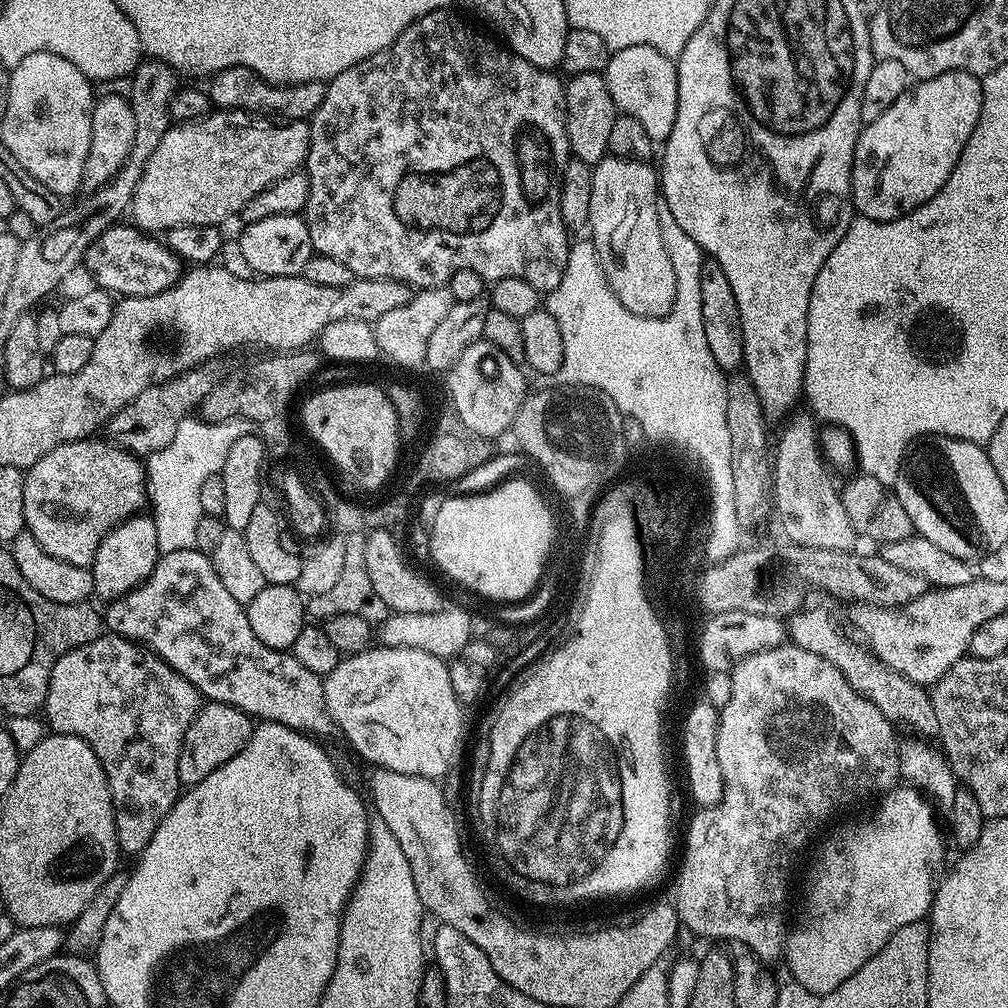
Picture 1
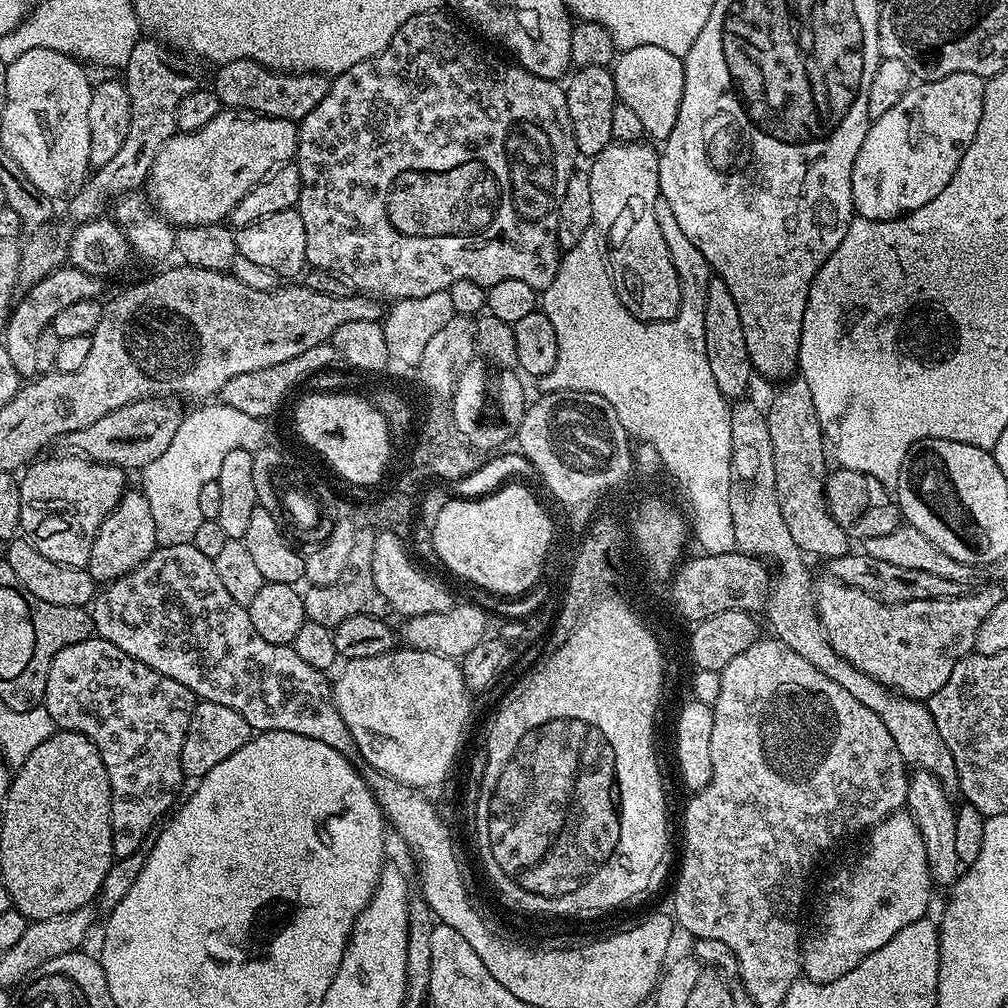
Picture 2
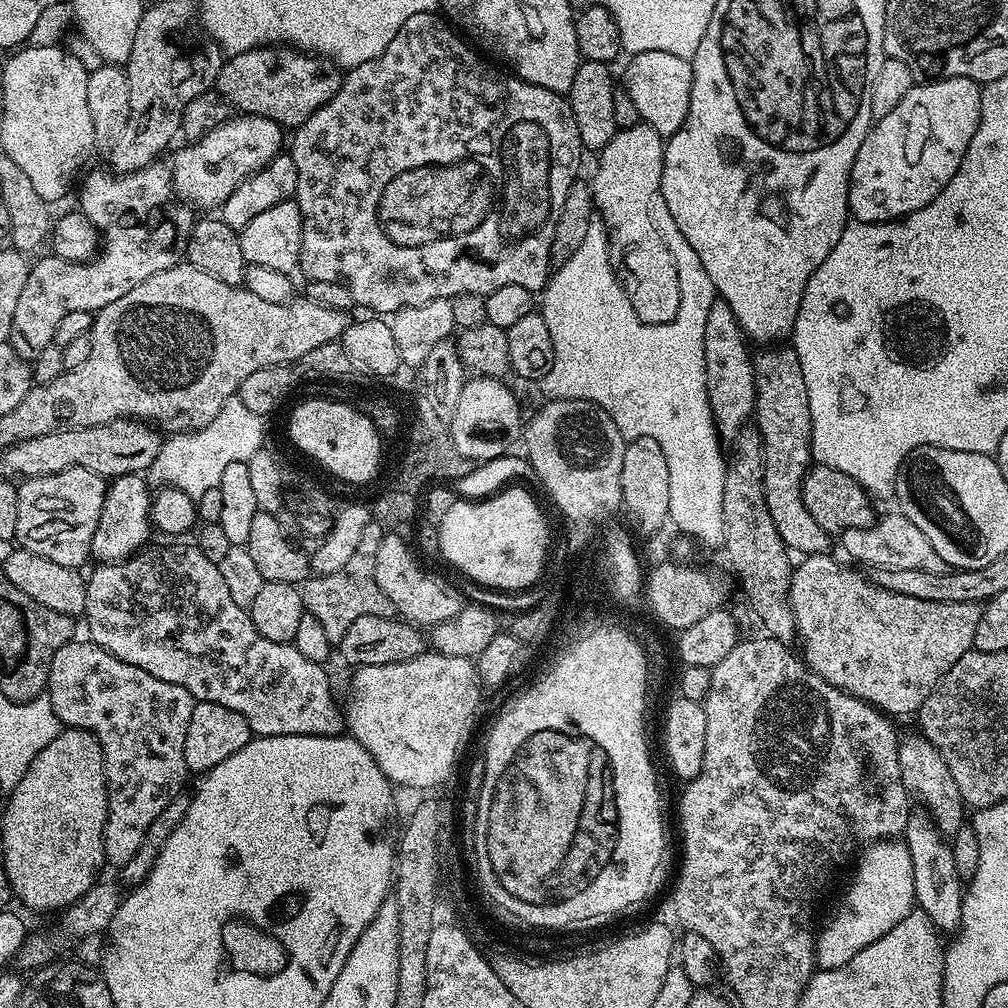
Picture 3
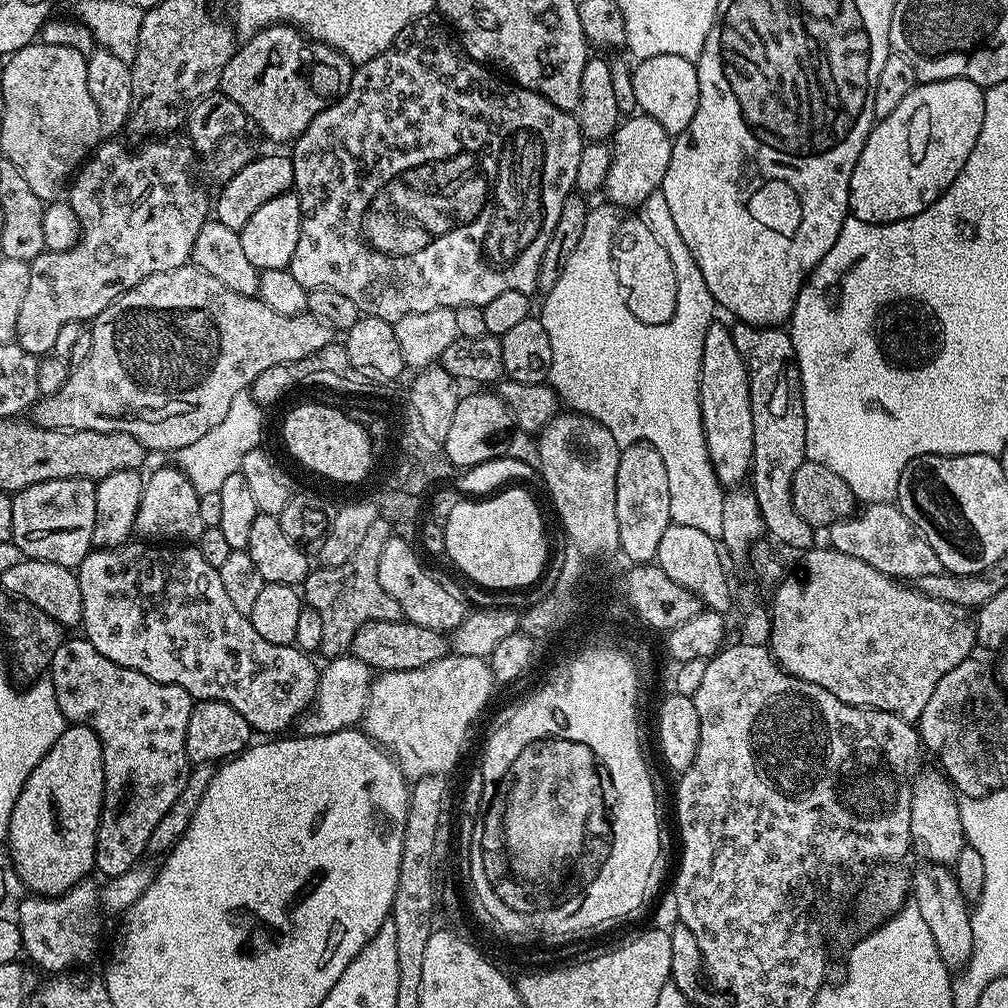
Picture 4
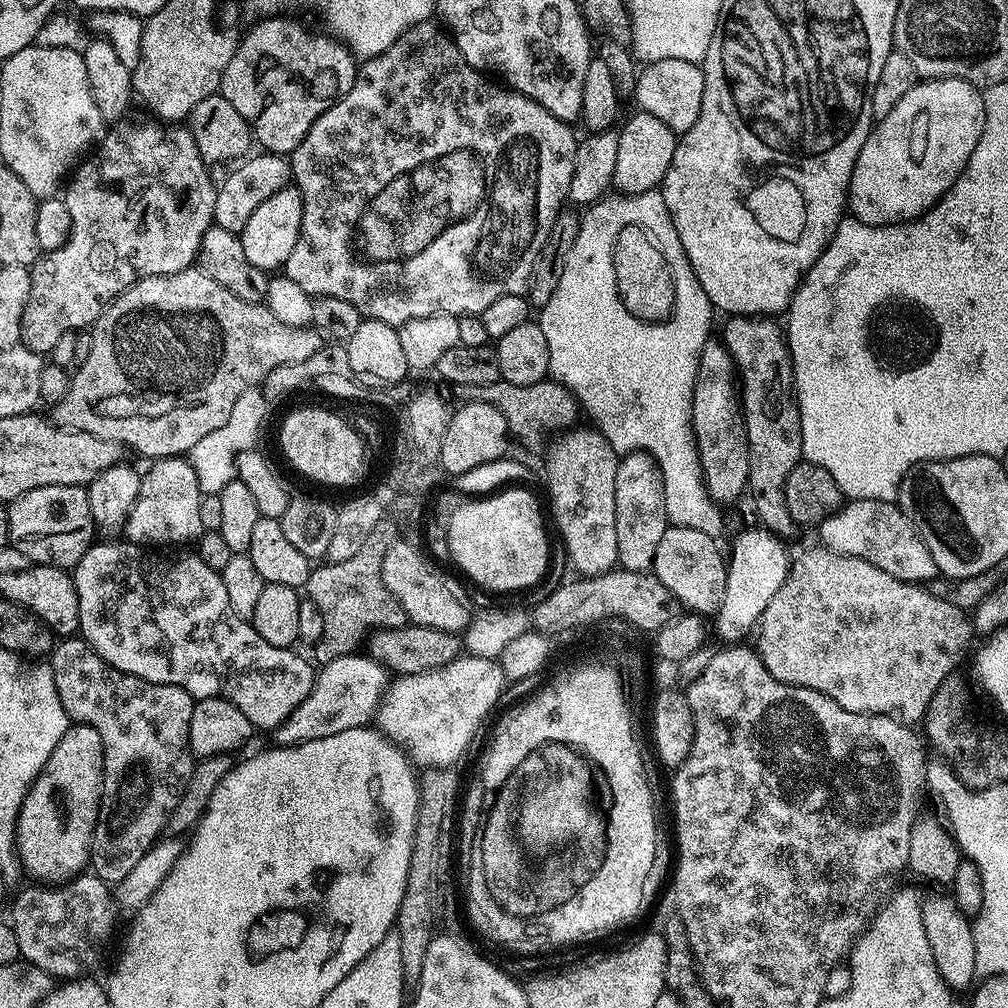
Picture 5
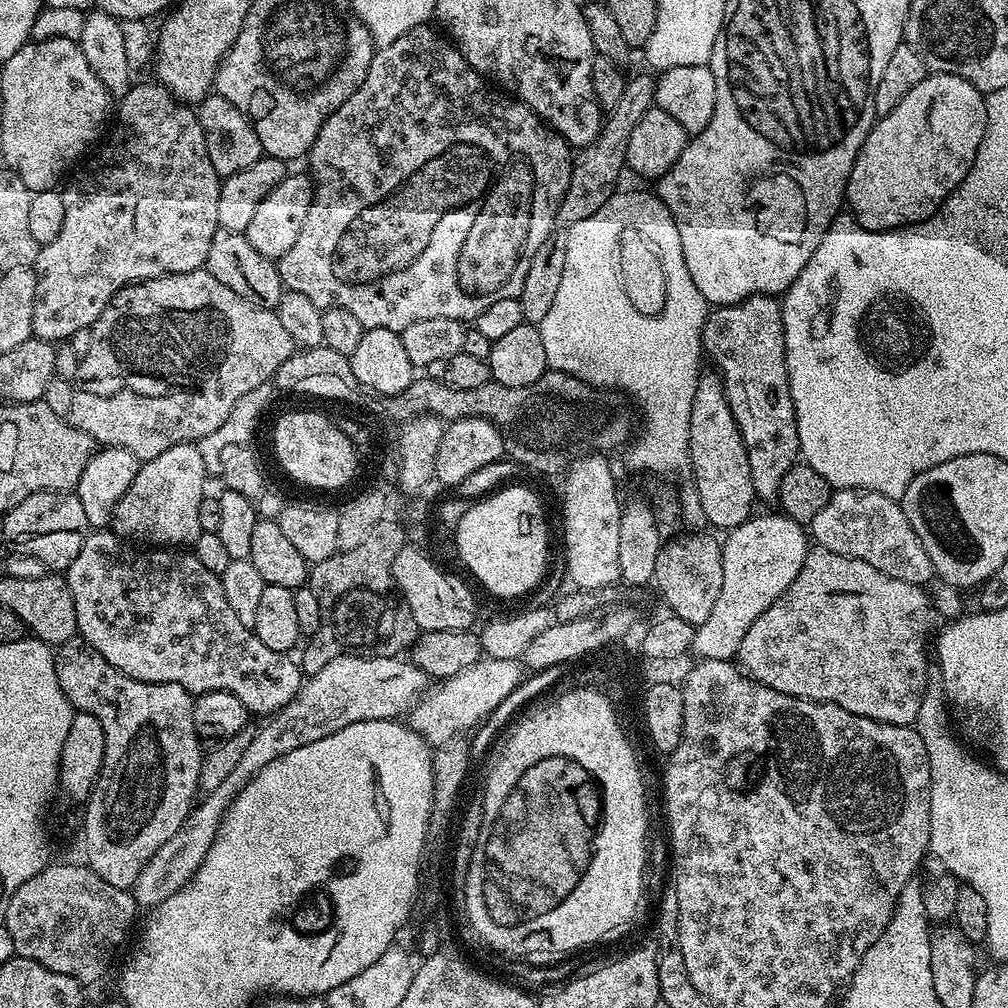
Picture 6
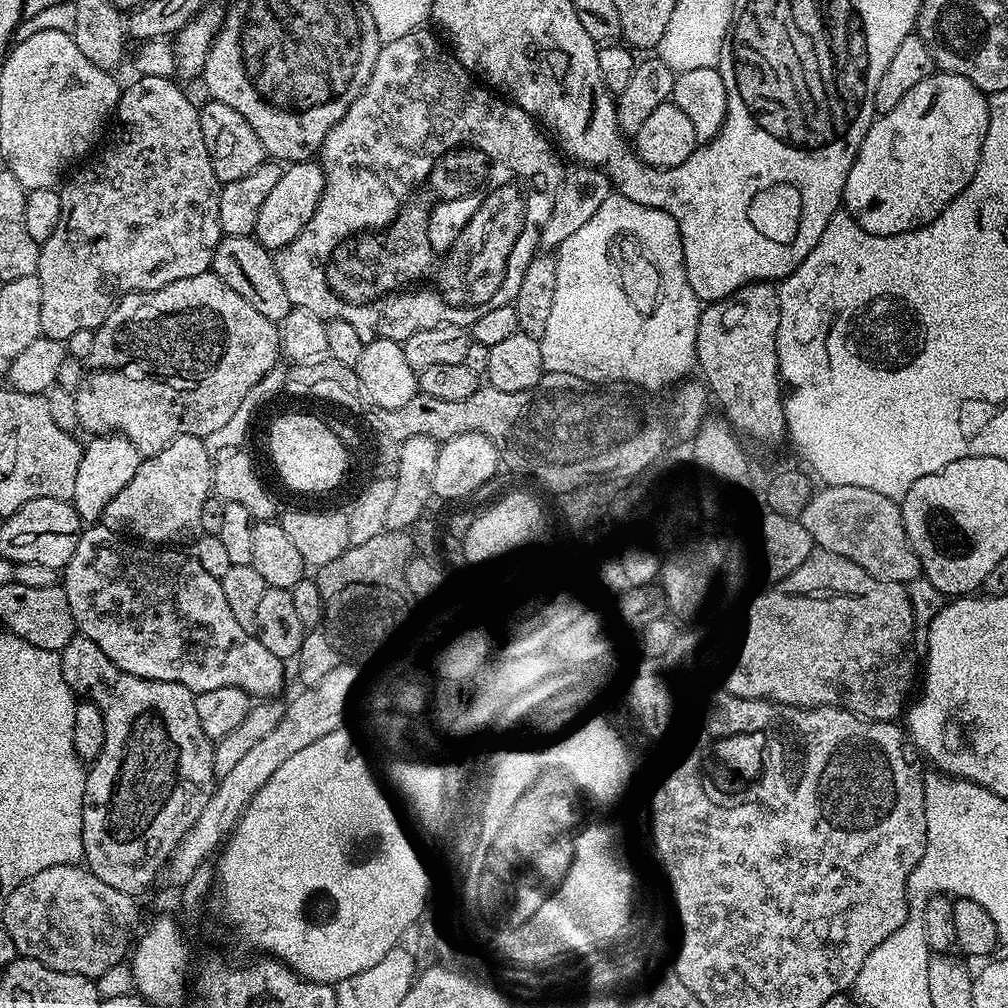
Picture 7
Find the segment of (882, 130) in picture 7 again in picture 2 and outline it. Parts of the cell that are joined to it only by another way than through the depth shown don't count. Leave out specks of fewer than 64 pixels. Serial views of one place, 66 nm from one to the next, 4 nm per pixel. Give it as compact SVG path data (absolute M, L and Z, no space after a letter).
M965 72L925 80L909 88L902 102L886 110L882 118L869 123L852 171L852 206L856 216L865 216L867 220L899 220L904 213L926 206L930 198L938 198L938 194L946 190L946 182L954 178L954 170L958 170L962 154L966 154L970 142L974 142L974 134L978 134L985 83L985 77Z

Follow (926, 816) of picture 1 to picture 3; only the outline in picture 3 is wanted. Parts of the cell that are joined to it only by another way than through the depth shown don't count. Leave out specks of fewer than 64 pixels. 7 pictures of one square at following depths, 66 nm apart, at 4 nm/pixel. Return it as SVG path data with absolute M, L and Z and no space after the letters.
M903 839L878 840L875 844L869 844L859 853L858 859L860 861L856 864L856 873L853 874L832 921L824 929L819 929L816 937L816 962L826 972L846 966L846 962L850 962L850 958L854 958L858 950L870 946L870 942L878 942L878 938L882 938L886 930L894 930L894 926L898 926L898 922L902 922L902 918L906 918L906 914L917 907L914 862Z

